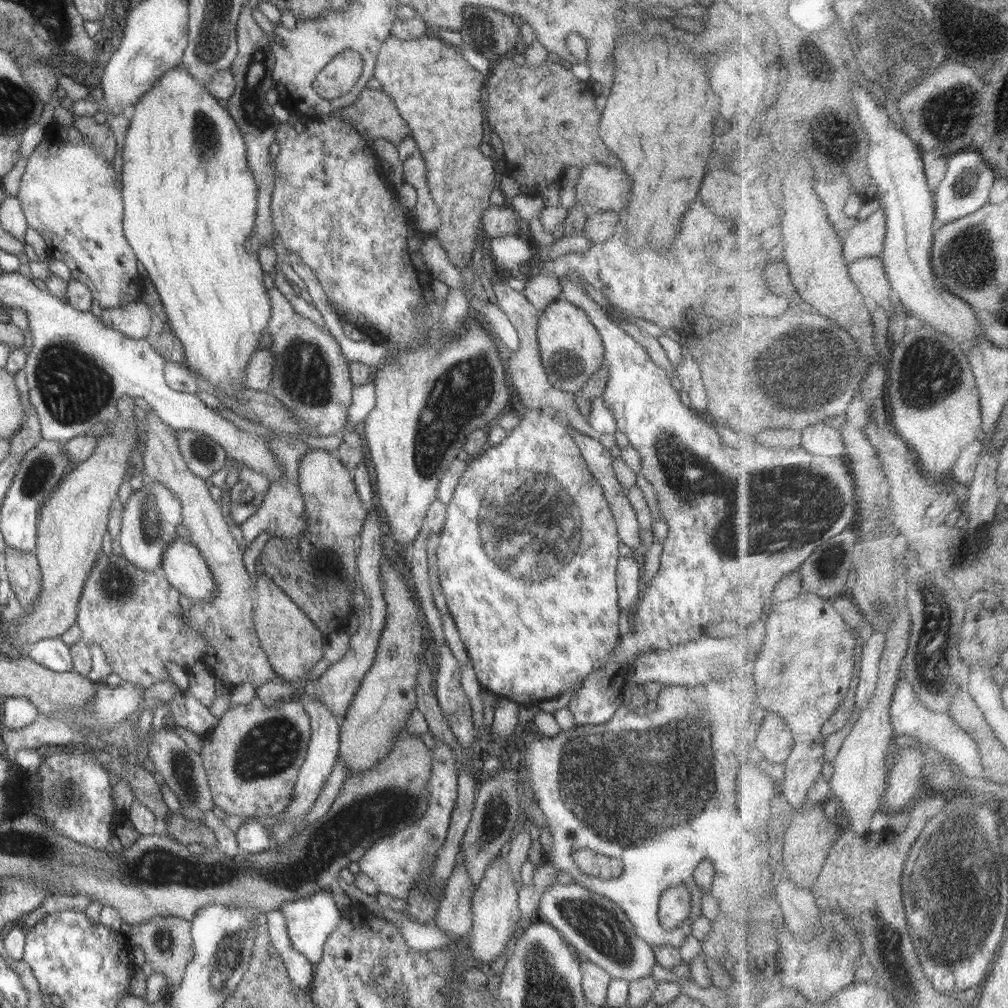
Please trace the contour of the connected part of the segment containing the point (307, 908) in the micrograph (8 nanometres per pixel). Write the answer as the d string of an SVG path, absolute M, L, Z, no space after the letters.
M326 889L326 892L316 892L308 898L300 898L294 902L286 902L282 904L280 911L286 919L286 930L288 937L292 943L292 948L305 956L312 966L318 965L322 959L324 943L328 940L328 936L336 930L340 920L342 920L341 912L336 908L336 902L332 898L333 889Z

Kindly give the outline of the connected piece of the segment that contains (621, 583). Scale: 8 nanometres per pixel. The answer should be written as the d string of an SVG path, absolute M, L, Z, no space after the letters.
M620 557L617 565L619 607L630 615L642 595L641 562L637 557Z

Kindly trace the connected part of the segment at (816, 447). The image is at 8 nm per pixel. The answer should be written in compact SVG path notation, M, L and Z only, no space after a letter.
M818 423L802 432L802 446L814 454L824 454L824 456L838 457L845 456L846 441L840 429L834 425Z

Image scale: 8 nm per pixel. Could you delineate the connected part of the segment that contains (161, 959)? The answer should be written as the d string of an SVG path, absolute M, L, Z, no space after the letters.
M158 916L154 919L138 925L123 924L120 934L123 935L132 947L140 947L145 954L146 963L149 963L154 973L164 975L167 992L164 998L168 998L168 991L182 982L188 963L194 959L192 947L191 923L174 916Z

